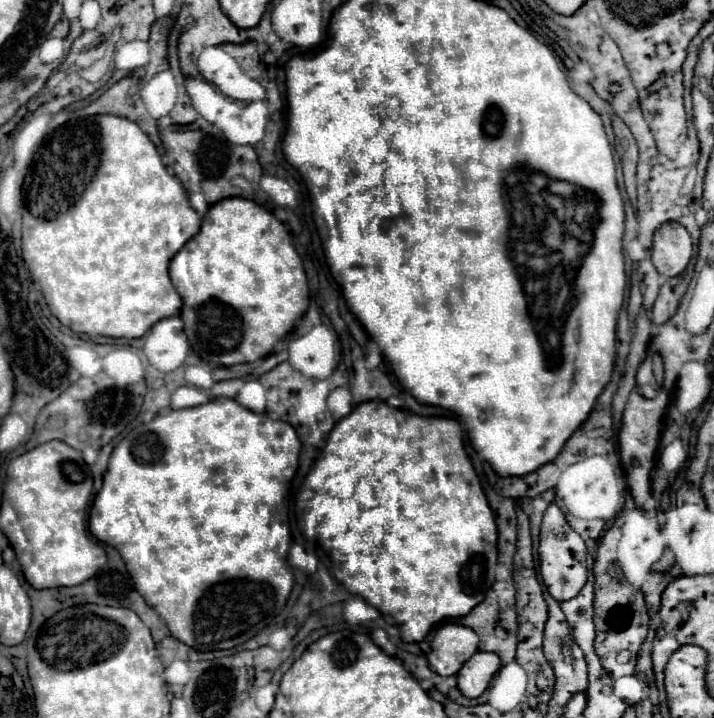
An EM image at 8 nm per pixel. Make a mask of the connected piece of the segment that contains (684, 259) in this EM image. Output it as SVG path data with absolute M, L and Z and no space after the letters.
M664 224L654 234L652 264L660 274L678 276L692 258L692 238L680 224Z

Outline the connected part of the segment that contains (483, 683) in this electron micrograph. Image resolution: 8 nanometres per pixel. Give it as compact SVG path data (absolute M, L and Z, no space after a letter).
M476 652L464 668L456 674L458 690L466 698L478 698L490 684L492 676L500 670L500 658L492 652Z

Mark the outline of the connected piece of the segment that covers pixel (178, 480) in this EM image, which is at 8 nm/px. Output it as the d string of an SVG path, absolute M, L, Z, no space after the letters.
M214 398L206 404L184 408L184 410L166 410L158 414L154 420L136 426L116 448L112 450L108 470L104 474L104 486L96 494L94 504L90 508L90 532L100 542L110 544L120 552L120 556L126 562L128 574L134 580L136 590L146 600L148 606L152 606L160 618L168 624L170 634L178 638L180 642L196 648L196 650L226 650L244 644L252 636L256 636L266 624L272 622L274 616L278 616L288 600L288 594L292 590L292 572L288 566L288 548L290 548L290 530L286 524L276 520L274 508L284 500L286 488L290 480L296 474L298 468L298 454L300 454L300 440L296 436L296 430L282 420L272 420L268 414L256 414L248 412L248 408L236 404L232 398Z

